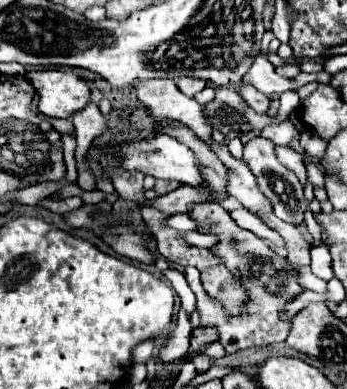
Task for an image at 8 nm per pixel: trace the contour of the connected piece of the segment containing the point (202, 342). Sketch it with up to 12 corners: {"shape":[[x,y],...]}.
{"shape":[[195,328],[187,356],[217,340],[217,332]]}

